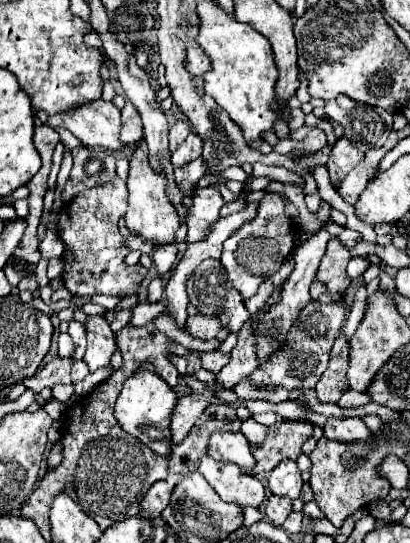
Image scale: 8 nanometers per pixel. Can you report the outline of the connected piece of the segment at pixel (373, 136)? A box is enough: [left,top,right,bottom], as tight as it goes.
[325,95,393,147]

